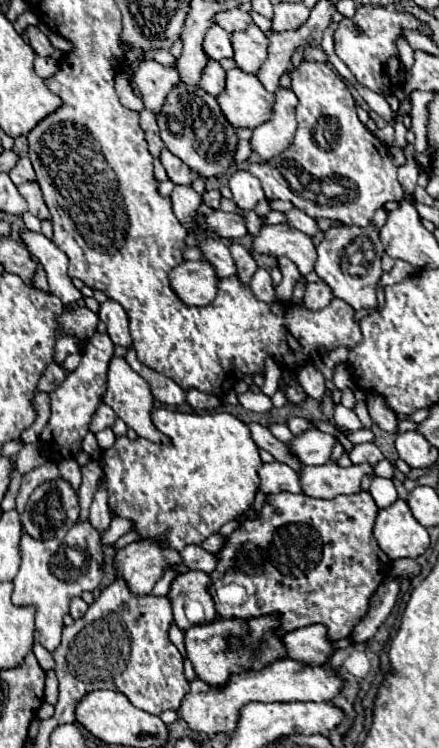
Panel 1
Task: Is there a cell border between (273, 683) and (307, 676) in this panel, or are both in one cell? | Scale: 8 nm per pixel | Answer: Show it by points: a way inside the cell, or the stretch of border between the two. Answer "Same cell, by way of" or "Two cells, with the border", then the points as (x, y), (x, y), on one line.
Same cell, by way of (290, 682)

